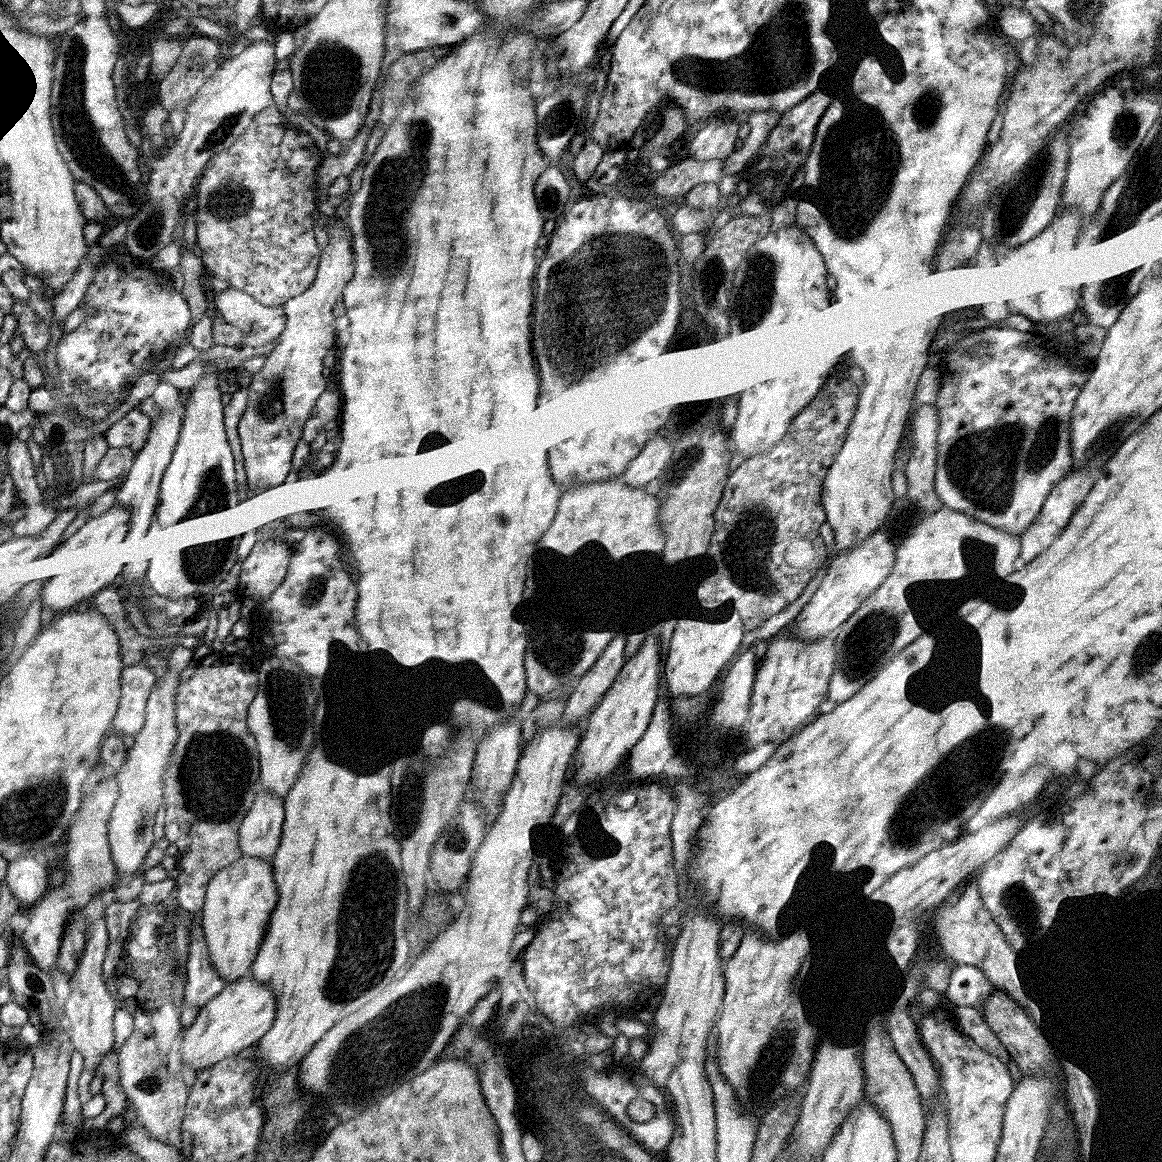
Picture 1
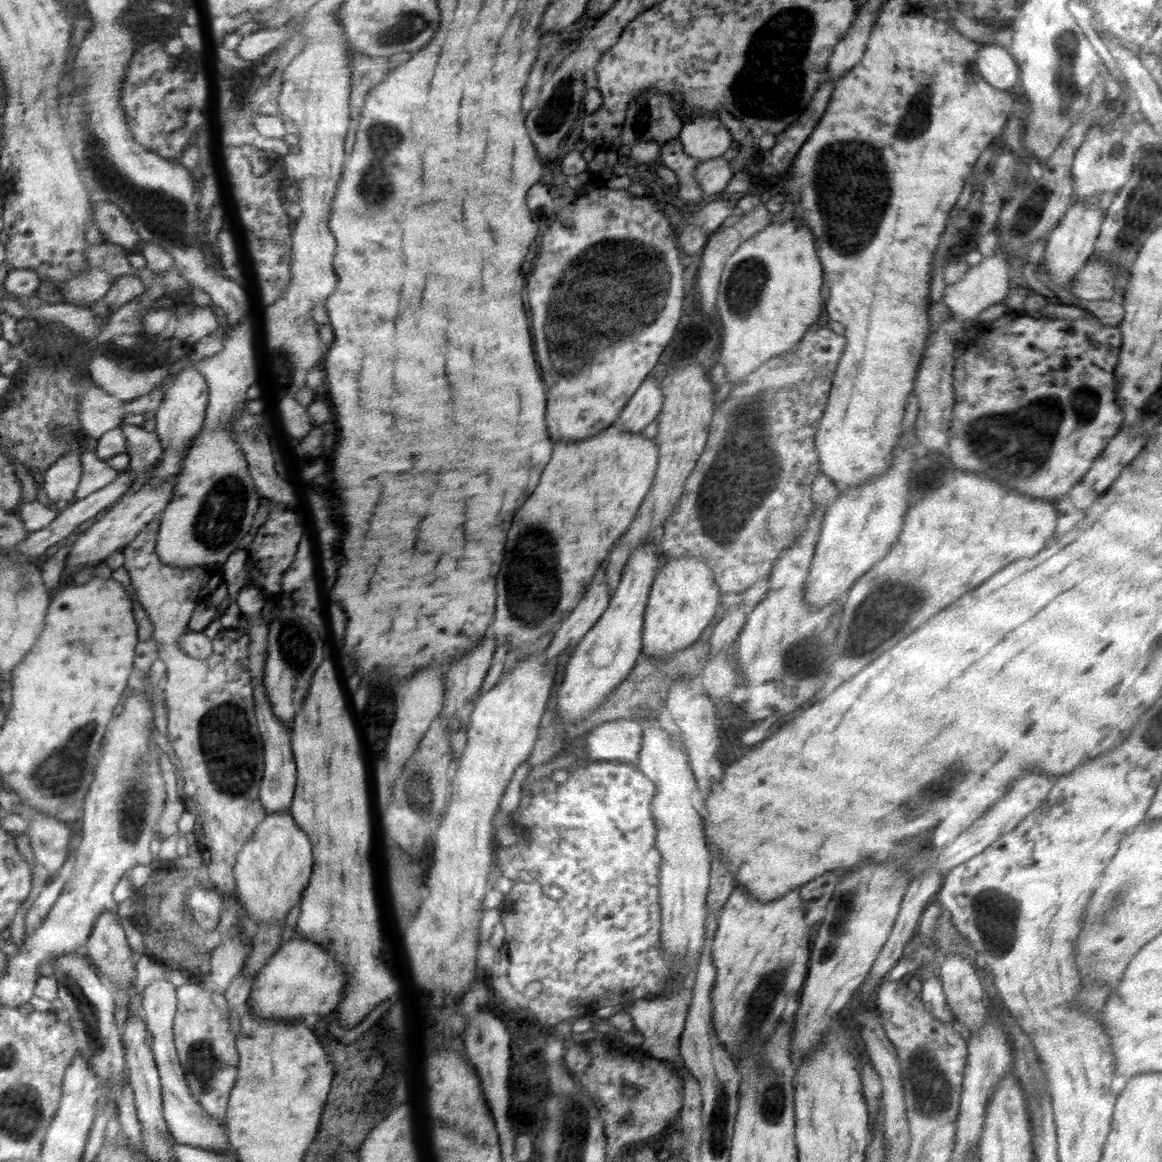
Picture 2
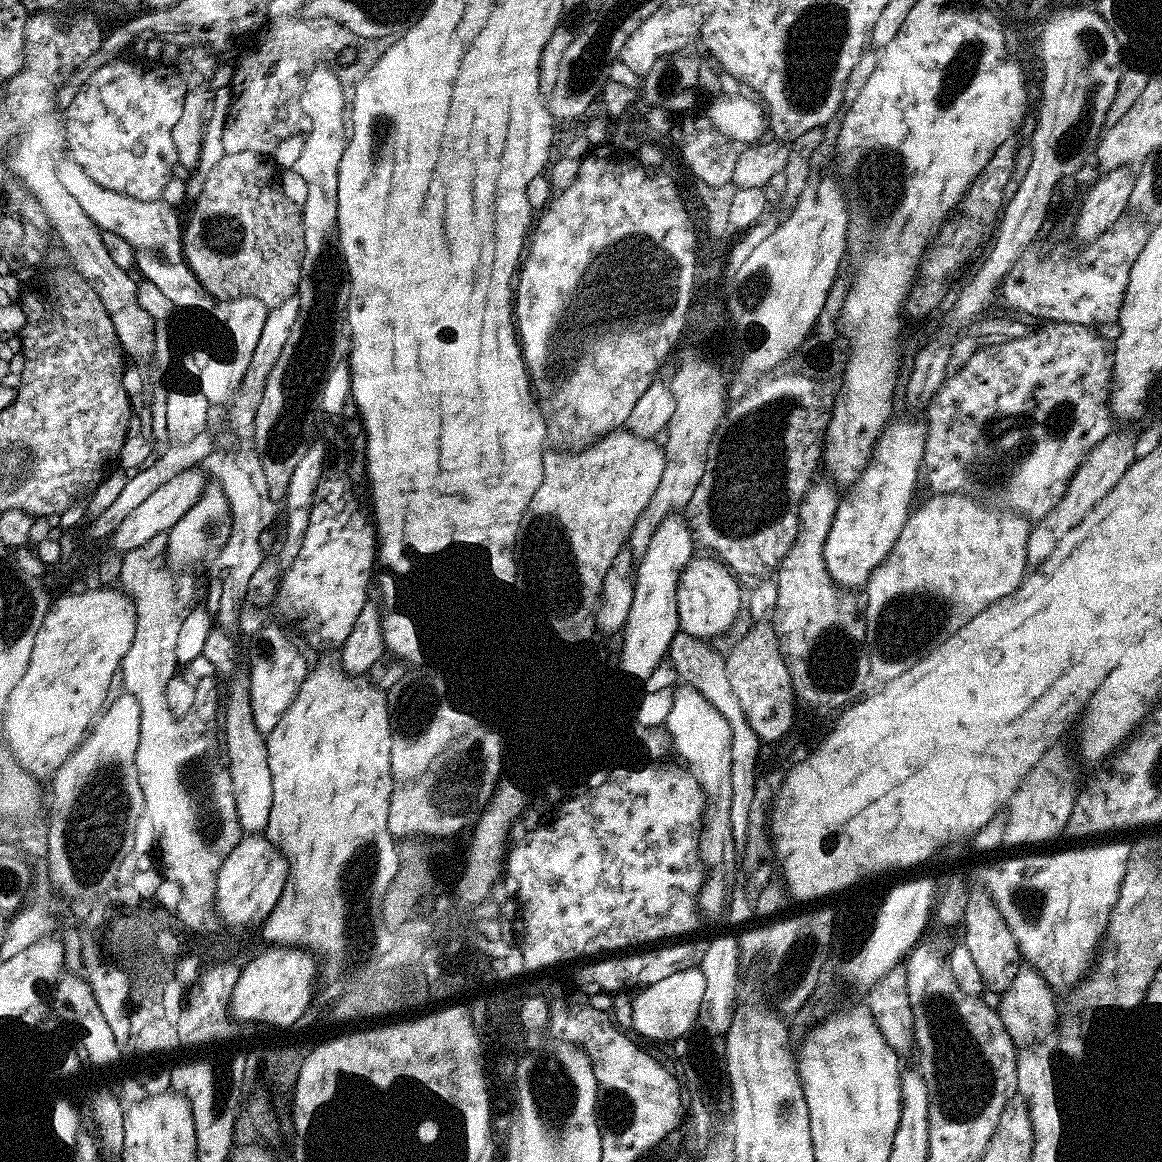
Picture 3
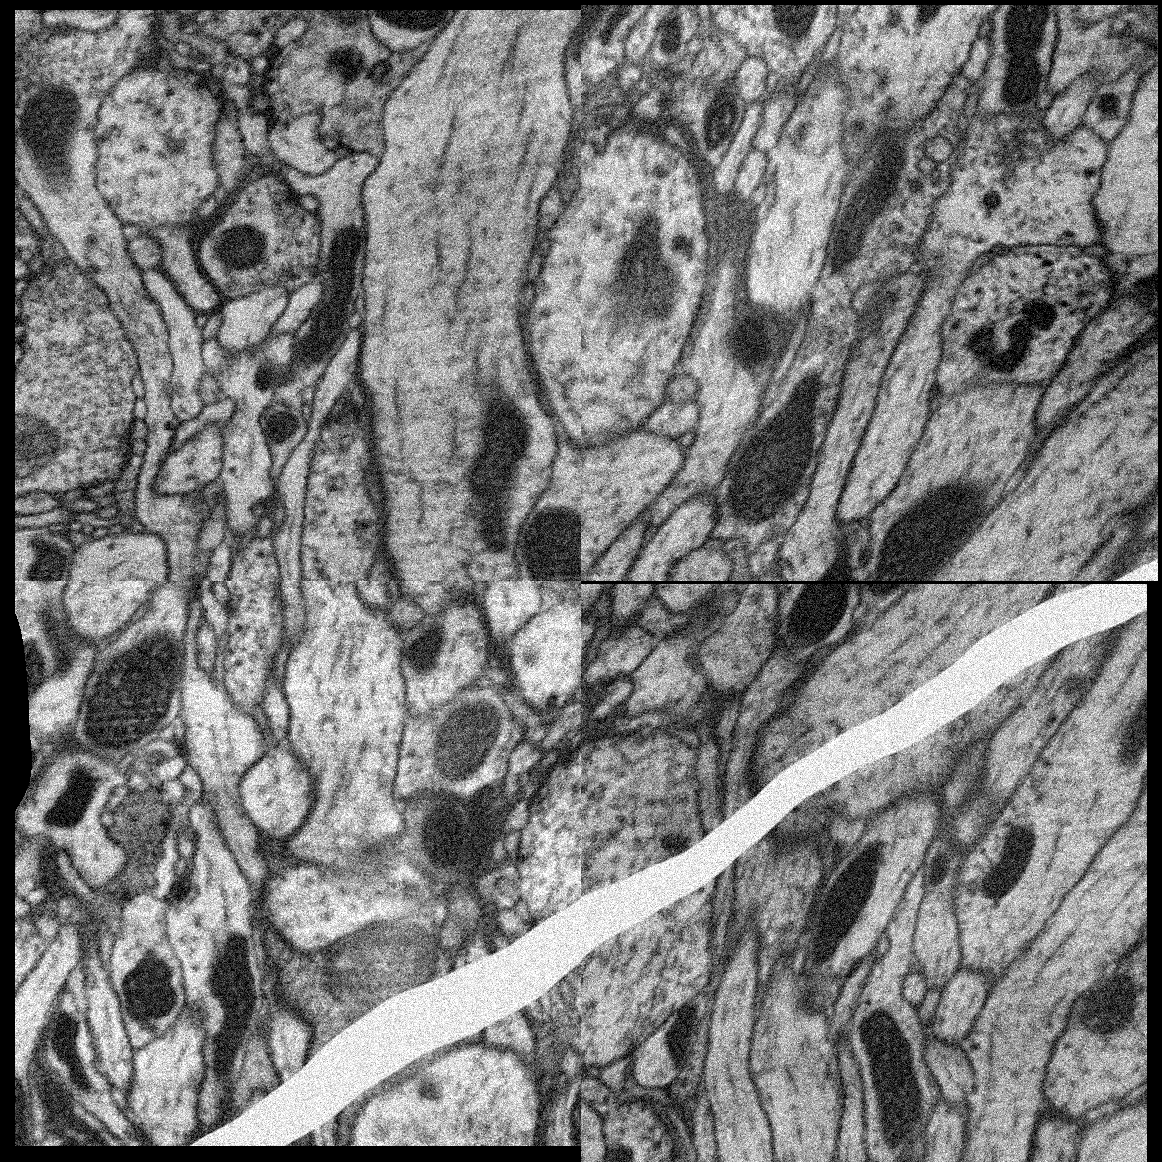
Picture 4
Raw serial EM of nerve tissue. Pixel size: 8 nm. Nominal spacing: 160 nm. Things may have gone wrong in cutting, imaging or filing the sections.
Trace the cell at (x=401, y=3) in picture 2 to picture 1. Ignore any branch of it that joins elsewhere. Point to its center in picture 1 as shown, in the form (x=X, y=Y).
(x=424, y=13)

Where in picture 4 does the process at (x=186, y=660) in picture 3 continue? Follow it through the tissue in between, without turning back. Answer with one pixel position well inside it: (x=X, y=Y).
(x=220, y=562)

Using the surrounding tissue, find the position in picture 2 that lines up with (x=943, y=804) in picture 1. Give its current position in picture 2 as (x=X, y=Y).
(x=922, y=810)

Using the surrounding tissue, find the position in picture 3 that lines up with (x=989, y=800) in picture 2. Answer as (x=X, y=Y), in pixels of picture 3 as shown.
(x=1016, y=835)

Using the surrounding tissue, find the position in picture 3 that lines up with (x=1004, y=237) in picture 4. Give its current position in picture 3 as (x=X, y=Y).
(x=1036, y=306)

